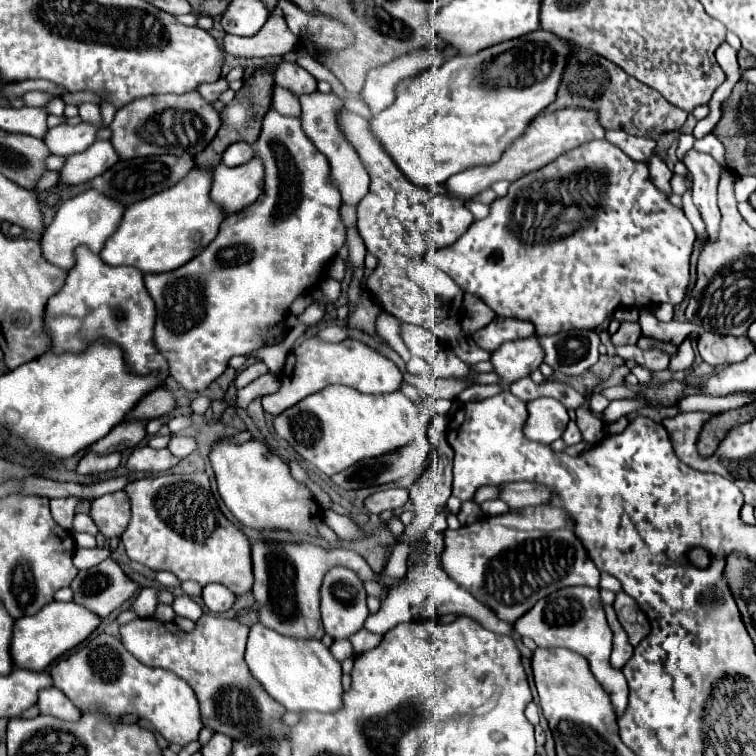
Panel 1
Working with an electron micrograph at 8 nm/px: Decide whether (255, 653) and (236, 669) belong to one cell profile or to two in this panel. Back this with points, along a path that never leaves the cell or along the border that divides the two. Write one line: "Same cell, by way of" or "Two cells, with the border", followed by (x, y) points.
Two cells, with the border (249, 625), (249, 637), (245, 652), (248, 669), (257, 679), (257, 682), (262, 684), (268, 695), (279, 701), (287, 711)

